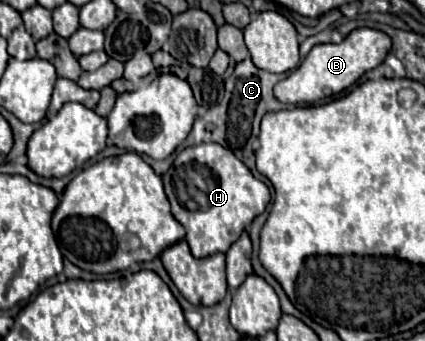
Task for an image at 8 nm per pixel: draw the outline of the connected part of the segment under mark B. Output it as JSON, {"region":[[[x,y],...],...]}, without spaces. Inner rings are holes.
{"region":[[[357,27],[341,43],[315,45],[309,51],[309,55],[305,57],[305,61],[295,69],[295,73],[291,71],[283,81],[279,81],[275,85],[275,89],[273,89],[275,97],[283,103],[295,103],[295,105],[297,103],[303,103],[303,105],[319,103],[319,101],[323,101],[331,95],[337,95],[337,93],[345,91],[365,71],[381,65],[389,51],[391,51],[391,37],[389,35],[385,35],[377,29]]]}

